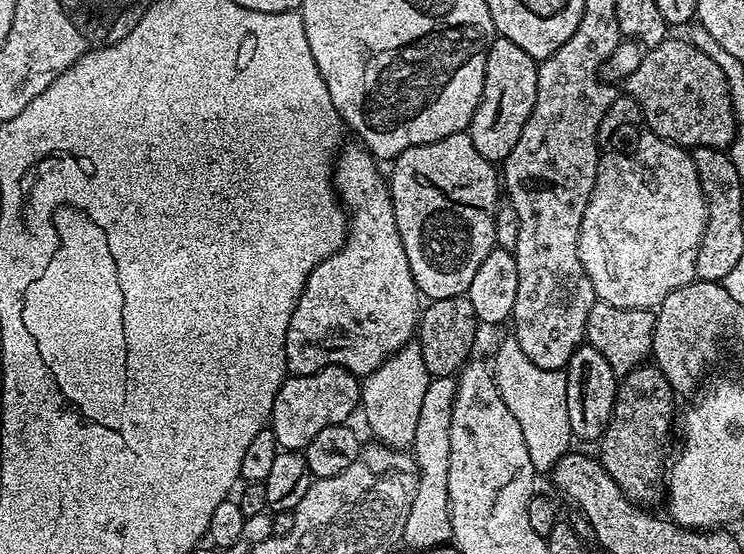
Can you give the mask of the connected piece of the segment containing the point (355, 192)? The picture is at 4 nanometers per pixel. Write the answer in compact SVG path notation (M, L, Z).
M356 142L350 144L341 147L334 164L334 187L350 213L348 234L338 251L310 270L310 278L306 278L298 306L294 306L294 314L290 314L290 322L286 326L284 357L288 363L287 371L294 376L314 374L323 368L345 368L358 378L369 376L418 332L422 297L410 274L410 262L406 262L398 222L394 222L388 181L385 173L380 173L381 165L376 157L367 148Z

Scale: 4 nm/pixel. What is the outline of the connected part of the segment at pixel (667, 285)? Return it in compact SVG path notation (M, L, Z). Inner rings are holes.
M644 130L636 140L632 152L608 152L605 151L600 158L598 174L594 182L594 190L590 194L590 202L586 206L586 214L582 214L580 233L578 234L578 258L590 278L590 286L594 286L594 294L601 304L610 306L622 306L623 308L646 308L655 310L674 290L692 283L696 279L696 263L698 262L698 250L704 237L704 227L708 221L708 203L704 197L704 191L698 178L698 170L693 153L679 144L671 144L669 140L655 136L653 132Z

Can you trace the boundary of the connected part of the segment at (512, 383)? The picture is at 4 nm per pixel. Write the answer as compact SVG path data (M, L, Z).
M508 338L501 342L496 350L496 357L490 360L492 376L498 386L498 394L502 394L502 402L514 414L519 428L522 430L522 438L526 438L526 451L530 454L530 462L534 462L537 473L546 474L573 447L574 437L570 426L570 415L567 414L567 378L559 368L546 370L535 362L530 362L522 346L518 346L515 338Z

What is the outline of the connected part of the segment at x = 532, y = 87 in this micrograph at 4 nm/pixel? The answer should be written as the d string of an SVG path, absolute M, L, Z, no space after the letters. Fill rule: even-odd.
M503 38L493 40L486 58L482 98L474 110L472 123L466 129L482 158L502 162L510 150L514 150L514 142L518 142L522 126L526 126L526 118L530 118L530 110L534 110L538 90L537 67L537 61L526 54L522 46L514 46L514 42Z

